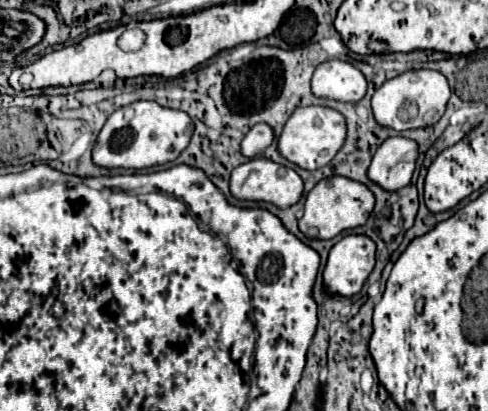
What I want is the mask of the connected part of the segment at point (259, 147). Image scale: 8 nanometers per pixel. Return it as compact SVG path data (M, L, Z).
M259 123L241 141L241 153L245 157L253 159L253 157L261 155L271 145L271 141L273 141L273 129L265 123Z

